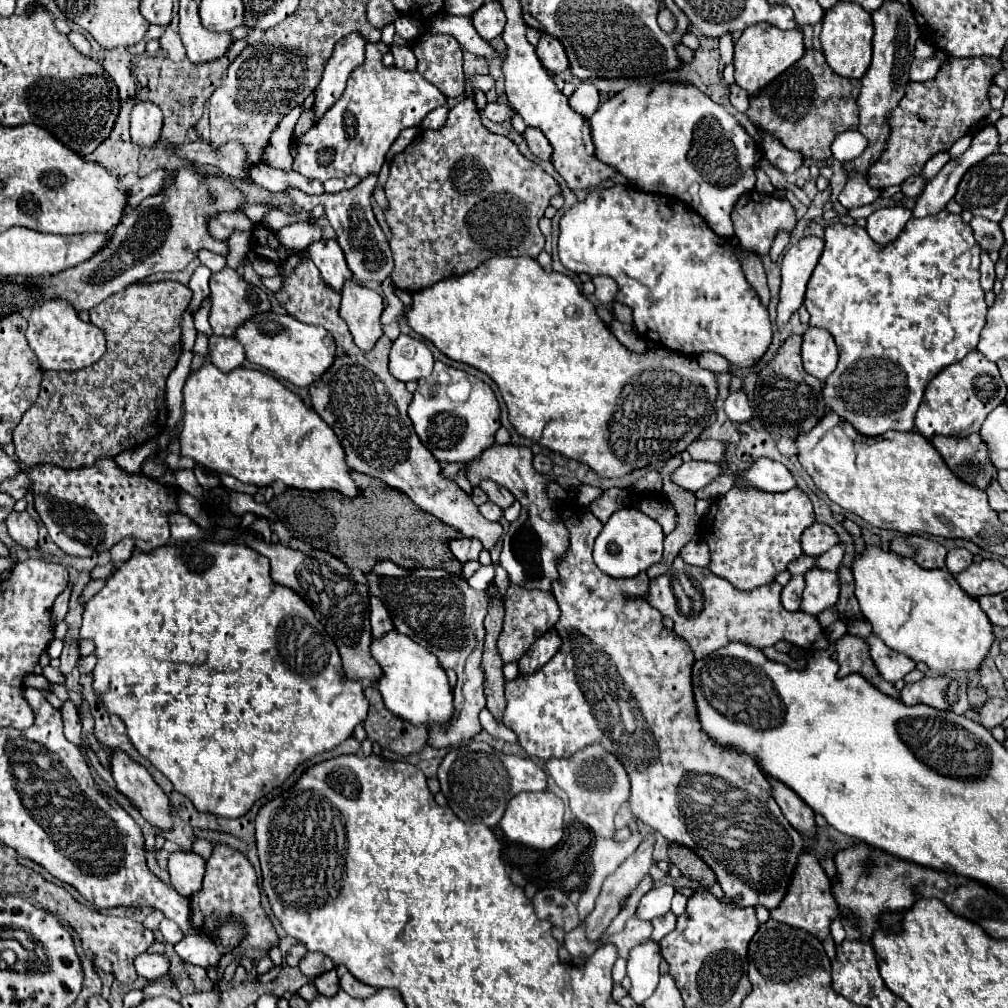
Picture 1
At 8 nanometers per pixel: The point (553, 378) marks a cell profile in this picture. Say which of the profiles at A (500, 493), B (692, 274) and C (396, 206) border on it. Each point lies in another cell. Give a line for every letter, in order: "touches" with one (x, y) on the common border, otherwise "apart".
A: apart
B: touches (675, 351)
C: touches (473, 269)

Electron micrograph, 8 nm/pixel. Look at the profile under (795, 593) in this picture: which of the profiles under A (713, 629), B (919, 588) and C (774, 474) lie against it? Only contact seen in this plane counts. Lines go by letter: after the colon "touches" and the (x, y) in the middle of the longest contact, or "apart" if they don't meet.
A: touches (781, 603)
B: apart
C: apart

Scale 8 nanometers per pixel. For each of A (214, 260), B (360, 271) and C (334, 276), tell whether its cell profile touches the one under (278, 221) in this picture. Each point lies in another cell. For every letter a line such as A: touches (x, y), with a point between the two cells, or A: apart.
A: apart
B: touches (304, 209)
C: apart

